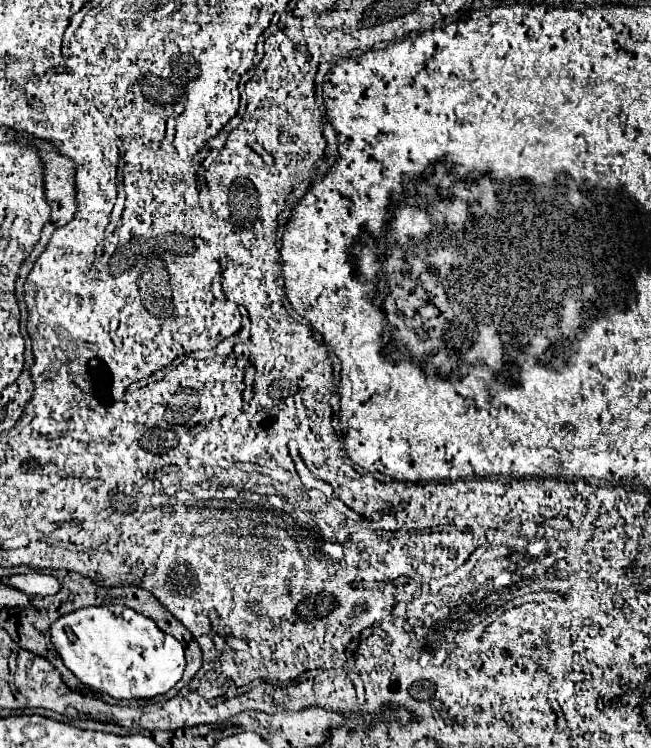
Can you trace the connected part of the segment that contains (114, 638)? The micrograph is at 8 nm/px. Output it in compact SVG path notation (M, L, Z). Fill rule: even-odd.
M89 606L69 612L51 624L49 634L63 664L77 676L79 682L119 700L153 698L164 694L165 690L171 690L181 680L185 670L183 646L173 636L161 632L153 620L137 614L127 606Z

